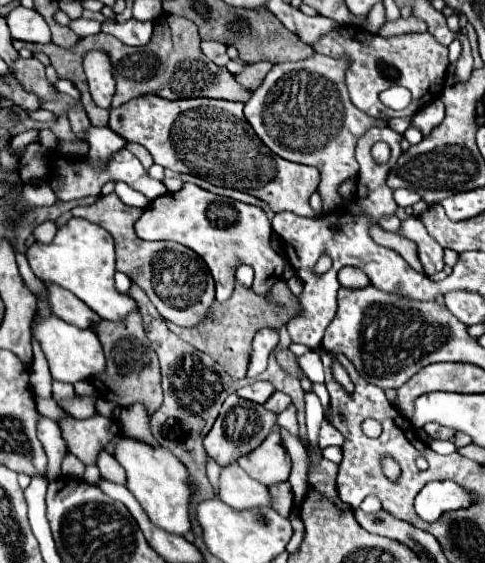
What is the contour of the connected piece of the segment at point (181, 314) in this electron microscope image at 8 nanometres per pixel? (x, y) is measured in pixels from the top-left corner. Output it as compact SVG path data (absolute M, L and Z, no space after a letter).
M107 194L107 196L99 196L95 204L77 206L71 212L77 218L85 218L93 224L99 224L113 236L115 250L117 250L117 270L127 274L131 282L135 282L141 290L145 290L145 294L149 296L149 300L165 320L177 326L191 328L193 324L199 324L209 314L209 306L215 300L215 284L207 270L207 264L193 250L177 242L141 240L135 234L133 226L141 218L143 208L127 206L119 200L117 194Z

